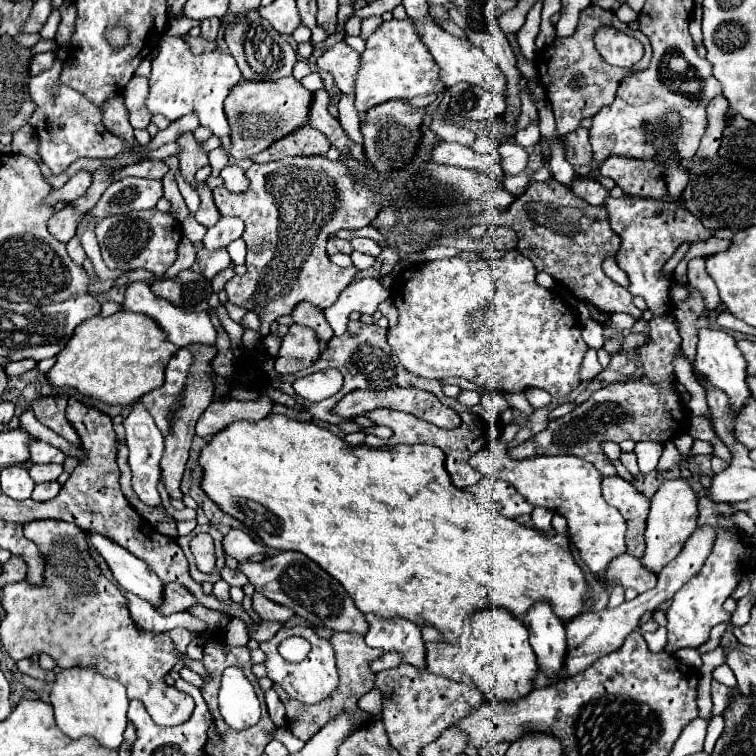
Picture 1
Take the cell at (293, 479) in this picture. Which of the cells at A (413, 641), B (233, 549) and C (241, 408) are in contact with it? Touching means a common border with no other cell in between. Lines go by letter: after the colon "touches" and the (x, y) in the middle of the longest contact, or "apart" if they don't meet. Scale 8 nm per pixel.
A: touches (392, 617)
B: touches (265, 545)
C: touches (237, 420)

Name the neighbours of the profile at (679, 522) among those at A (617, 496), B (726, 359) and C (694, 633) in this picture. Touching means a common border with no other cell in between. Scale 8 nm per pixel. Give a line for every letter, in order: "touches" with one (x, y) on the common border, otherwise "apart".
A: touches (645, 528)
B: apart
C: touches (697, 511)

